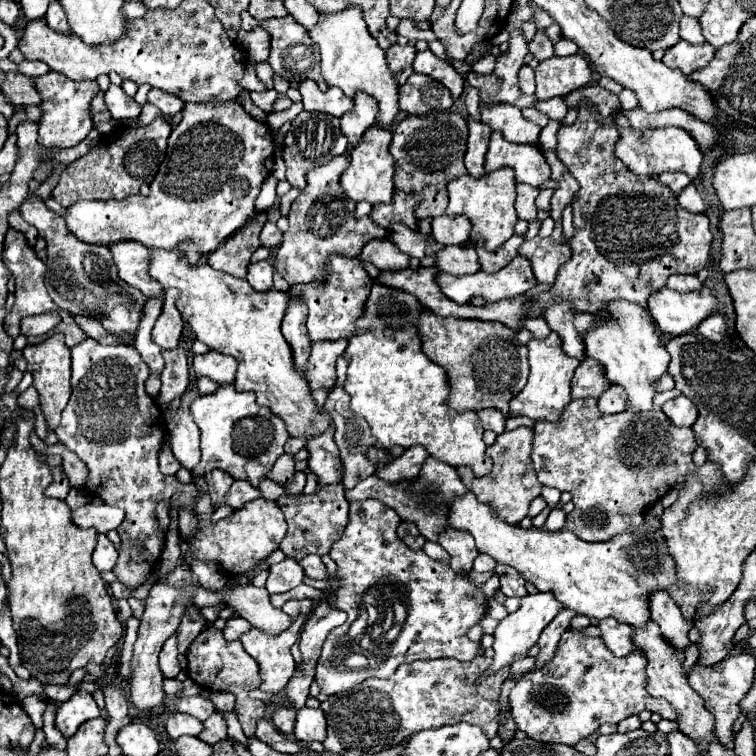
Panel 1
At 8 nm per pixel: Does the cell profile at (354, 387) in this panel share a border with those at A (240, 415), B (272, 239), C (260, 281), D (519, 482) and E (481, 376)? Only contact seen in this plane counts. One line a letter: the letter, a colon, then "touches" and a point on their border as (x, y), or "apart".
A: apart
B: apart
C: apart
D: touches (472, 471)
E: touches (441, 367)

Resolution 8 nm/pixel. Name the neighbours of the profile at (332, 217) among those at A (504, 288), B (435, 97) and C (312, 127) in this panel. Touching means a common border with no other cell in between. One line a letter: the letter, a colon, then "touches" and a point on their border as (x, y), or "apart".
A: apart
B: apart
C: touches (320, 165)

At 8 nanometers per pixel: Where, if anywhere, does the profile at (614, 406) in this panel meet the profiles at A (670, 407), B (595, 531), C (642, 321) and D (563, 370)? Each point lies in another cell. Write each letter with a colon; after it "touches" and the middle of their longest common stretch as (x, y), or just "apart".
A: apart
B: touches (606, 414)
C: touches (624, 392)
D: apart

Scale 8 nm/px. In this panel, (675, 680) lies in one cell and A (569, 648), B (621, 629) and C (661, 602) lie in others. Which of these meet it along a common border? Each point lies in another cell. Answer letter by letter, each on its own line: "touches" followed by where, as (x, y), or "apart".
A: touches (650, 693)
B: touches (632, 641)
C: touches (666, 637)

